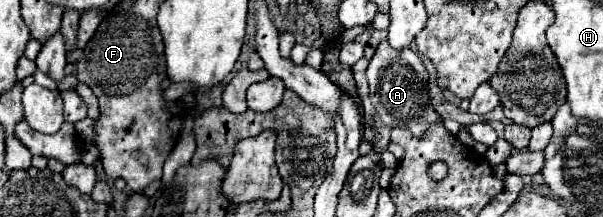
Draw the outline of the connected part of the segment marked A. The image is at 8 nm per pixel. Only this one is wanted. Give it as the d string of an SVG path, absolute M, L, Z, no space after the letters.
M383 40L377 46L367 68L367 78L371 86L371 102L375 106L381 124L391 128L407 126L415 136L423 136L427 126L439 120L439 116L431 110L427 102L427 76L429 74L423 62L411 48L395 50L389 46L387 40Z

